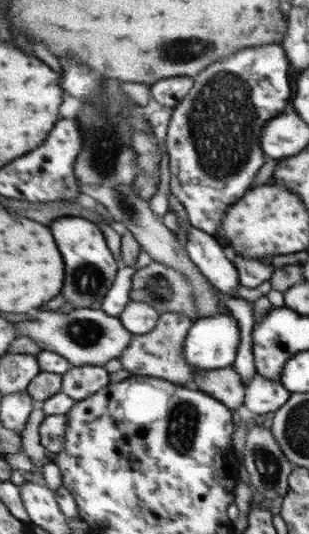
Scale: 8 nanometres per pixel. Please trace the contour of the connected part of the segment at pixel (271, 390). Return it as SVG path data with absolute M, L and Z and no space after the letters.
M257 373L250 384L246 384L245 407L252 413L278 411L293 395L281 382Z

